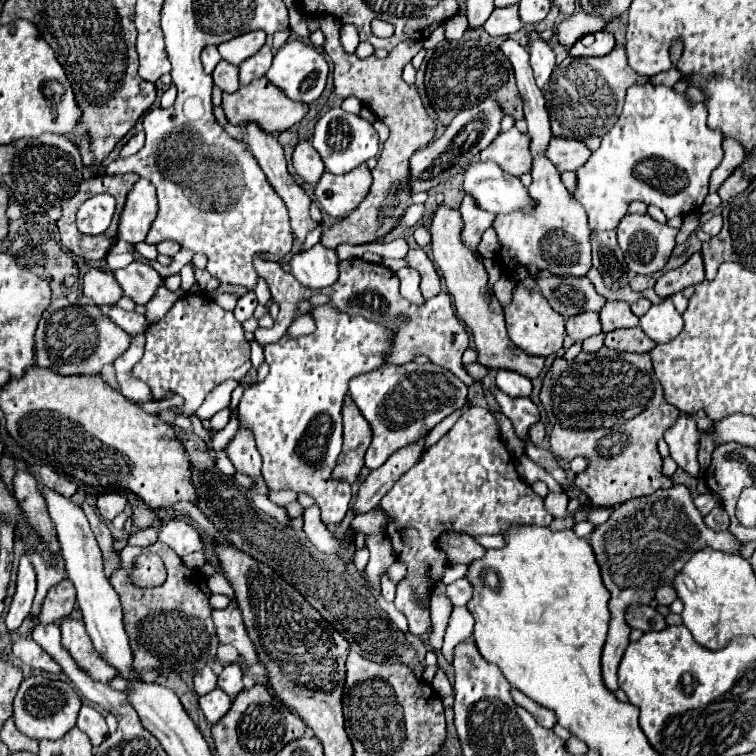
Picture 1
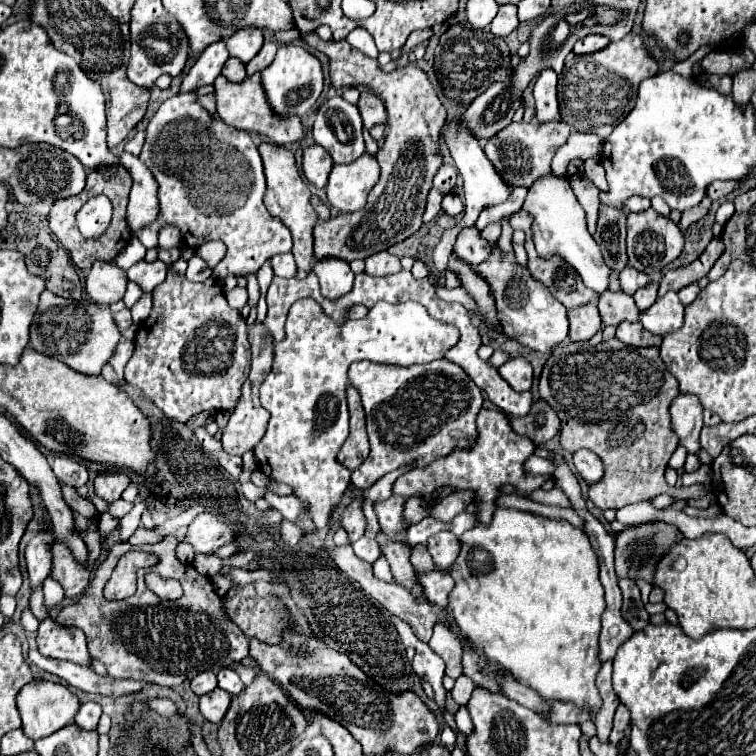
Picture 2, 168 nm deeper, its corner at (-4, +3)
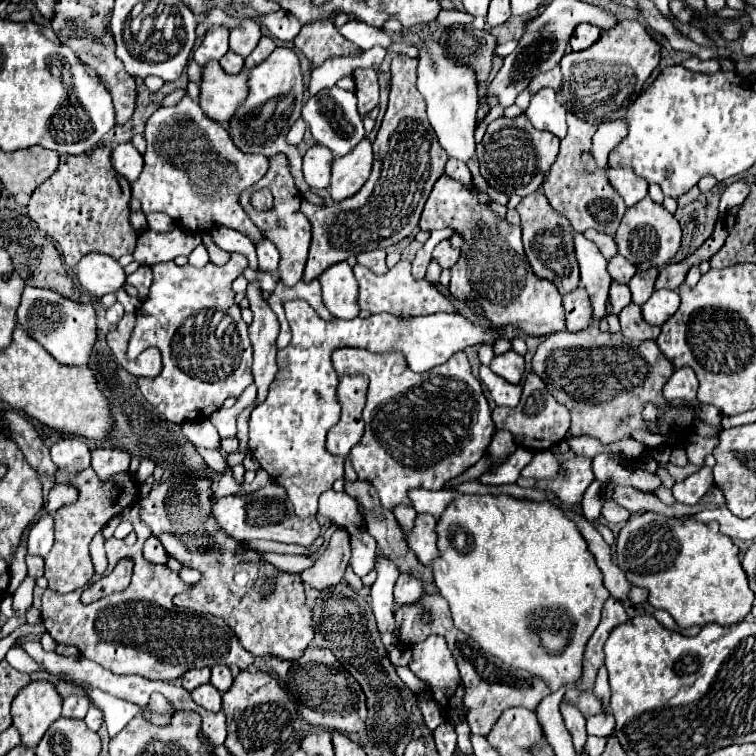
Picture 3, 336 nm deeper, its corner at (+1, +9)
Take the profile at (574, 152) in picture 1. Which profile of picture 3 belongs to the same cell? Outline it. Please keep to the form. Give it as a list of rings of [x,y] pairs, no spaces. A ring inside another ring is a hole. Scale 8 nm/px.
[[[525,115],[515,119],[499,117],[489,123],[483,141],[477,145],[477,157],[481,175],[487,183],[505,195],[531,195],[543,183],[545,173],[553,165],[559,153],[559,139],[549,131],[537,131]]]

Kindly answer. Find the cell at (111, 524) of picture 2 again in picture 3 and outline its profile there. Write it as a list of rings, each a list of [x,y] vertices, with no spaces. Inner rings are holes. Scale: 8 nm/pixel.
[[[101,531],[91,541],[91,559],[95,565],[95,573],[105,573],[107,557],[105,557],[105,539],[103,539]]]

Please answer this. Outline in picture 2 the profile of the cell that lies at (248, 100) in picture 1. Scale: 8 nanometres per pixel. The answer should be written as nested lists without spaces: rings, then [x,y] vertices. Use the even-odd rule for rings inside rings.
[[[220,75],[214,81],[214,97],[216,97],[216,113],[226,125],[234,129],[256,133],[266,141],[278,143],[278,145],[290,145],[304,139],[304,127],[298,117],[290,117],[290,121],[284,123],[282,119],[274,117],[274,113],[270,113],[270,105],[266,105],[266,95],[260,83],[260,75],[246,77],[242,83],[230,83],[226,77]]]

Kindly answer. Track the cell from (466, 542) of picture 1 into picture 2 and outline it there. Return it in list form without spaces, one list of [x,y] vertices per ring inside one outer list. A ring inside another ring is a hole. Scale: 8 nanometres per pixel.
[[[442,531],[442,533],[432,535],[428,539],[426,547],[428,547],[438,569],[448,569],[454,563],[454,559],[458,557],[458,541],[450,531]]]

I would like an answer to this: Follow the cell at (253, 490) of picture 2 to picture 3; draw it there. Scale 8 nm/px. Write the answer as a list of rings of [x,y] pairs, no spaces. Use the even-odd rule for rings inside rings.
[[[197,447],[197,451],[201,453],[201,457],[209,463],[209,467],[211,469],[215,469],[219,475],[223,475],[225,471],[227,471],[227,463],[225,463],[225,459],[223,459],[223,455],[219,453],[219,451],[209,451],[209,449],[201,449],[201,447]]]

